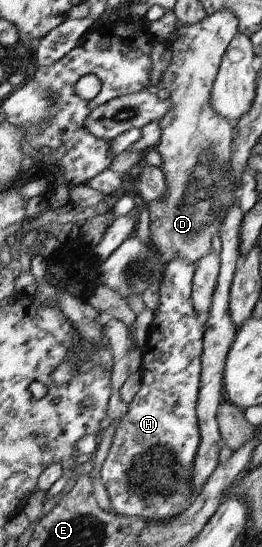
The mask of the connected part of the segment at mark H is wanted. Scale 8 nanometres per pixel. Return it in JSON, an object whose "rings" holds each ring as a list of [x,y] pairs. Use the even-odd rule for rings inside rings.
{"rings":[[[184,258],[172,259],[164,269],[159,287],[159,305],[149,327],[147,344],[141,348],[141,387],[129,402],[127,413],[120,418],[102,465],[102,483],[113,509],[119,514],[166,520],[186,510],[195,497],[192,493],[192,469],[200,447],[197,393],[200,393],[199,373],[203,373],[201,349],[204,349],[203,329],[192,302],[195,271],[196,266]]]}

